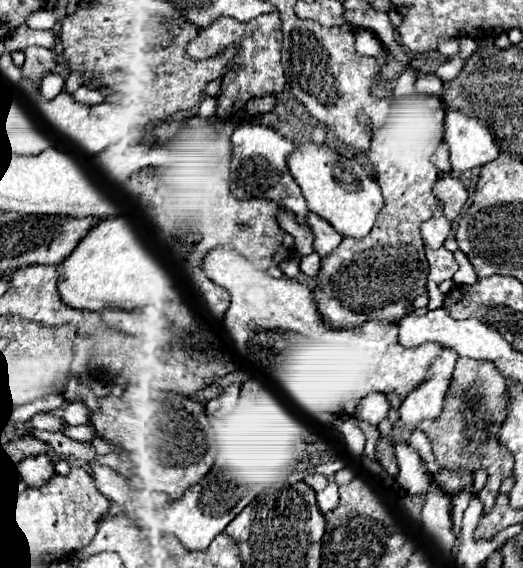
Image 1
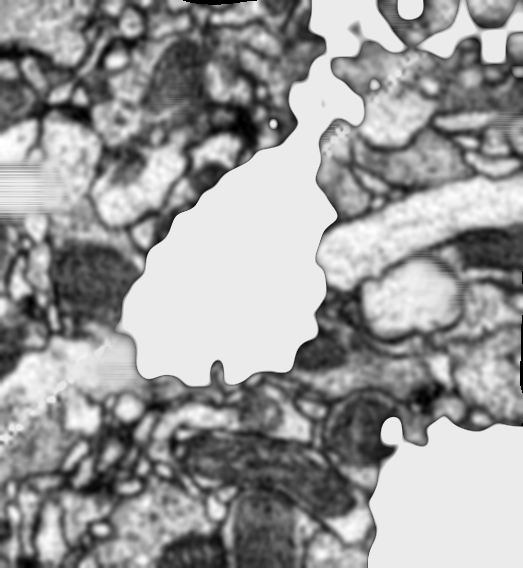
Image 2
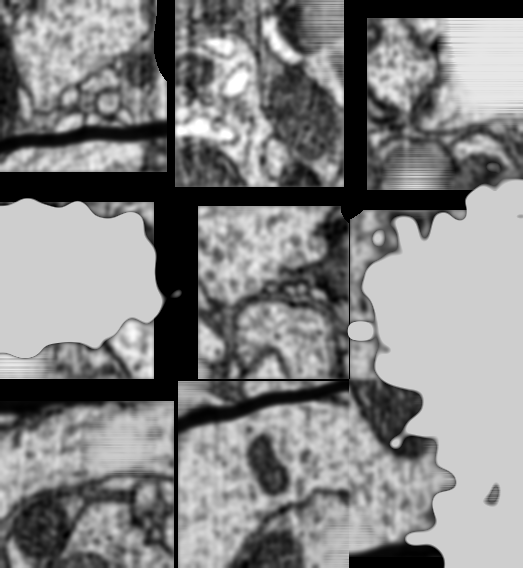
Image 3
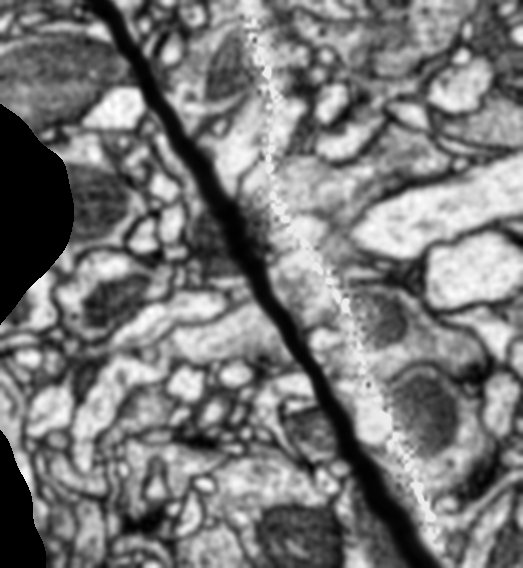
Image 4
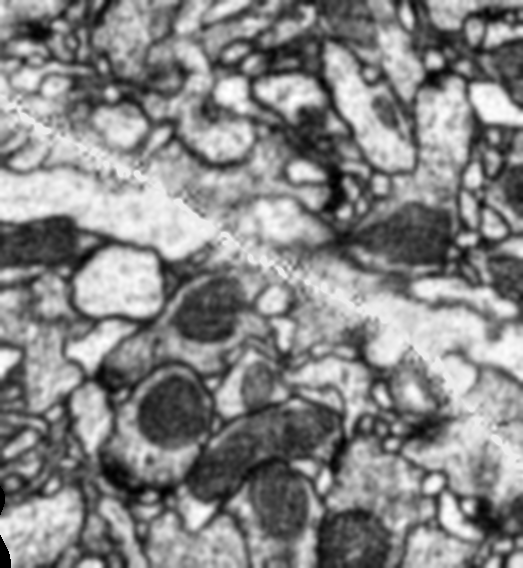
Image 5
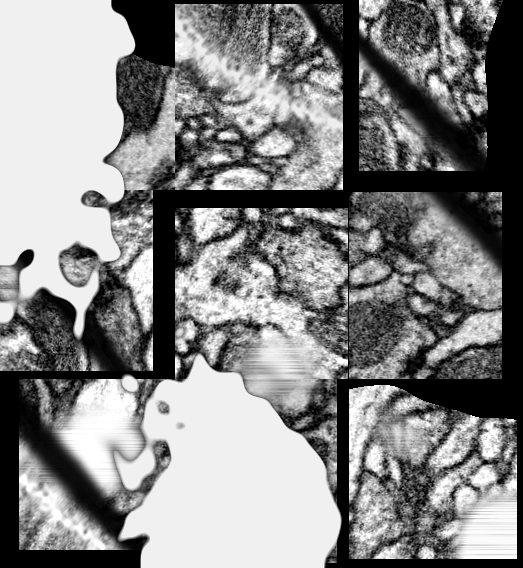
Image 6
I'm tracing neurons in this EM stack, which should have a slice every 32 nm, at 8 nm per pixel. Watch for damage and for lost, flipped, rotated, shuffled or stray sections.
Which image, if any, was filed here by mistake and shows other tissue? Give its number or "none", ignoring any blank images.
3

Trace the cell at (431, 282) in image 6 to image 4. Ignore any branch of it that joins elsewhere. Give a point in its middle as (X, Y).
(164, 188)

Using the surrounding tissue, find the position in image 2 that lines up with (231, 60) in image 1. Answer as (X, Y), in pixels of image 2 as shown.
(248, 66)

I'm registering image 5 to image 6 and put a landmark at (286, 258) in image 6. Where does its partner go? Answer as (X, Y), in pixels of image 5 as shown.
(132, 43)

